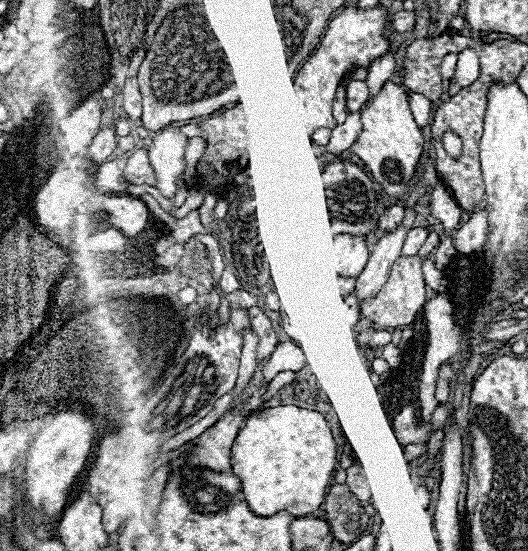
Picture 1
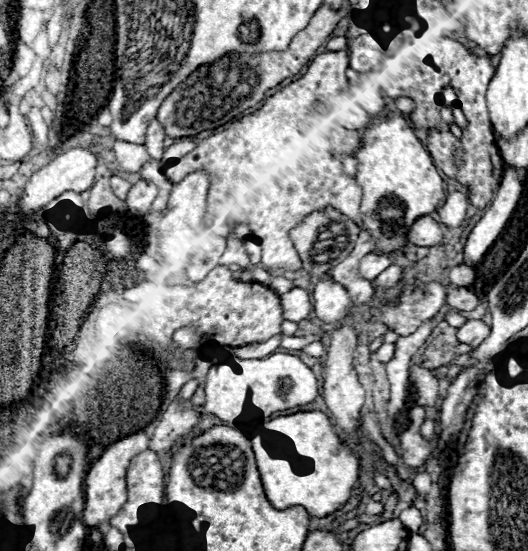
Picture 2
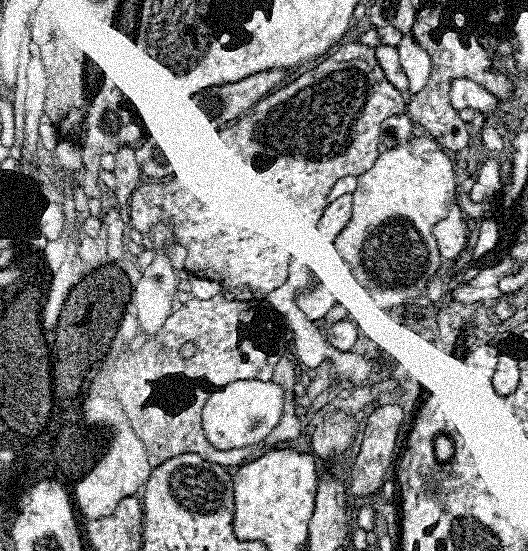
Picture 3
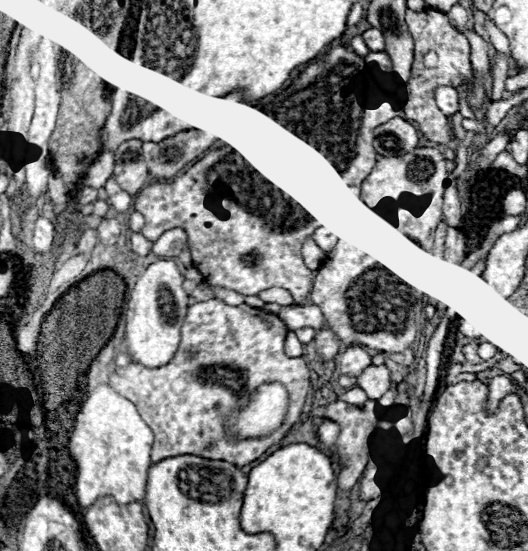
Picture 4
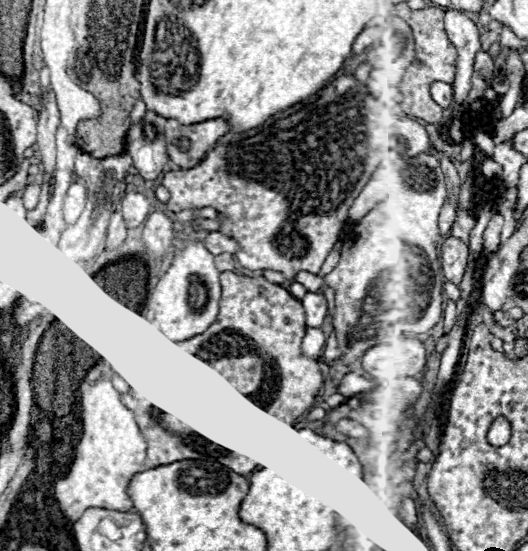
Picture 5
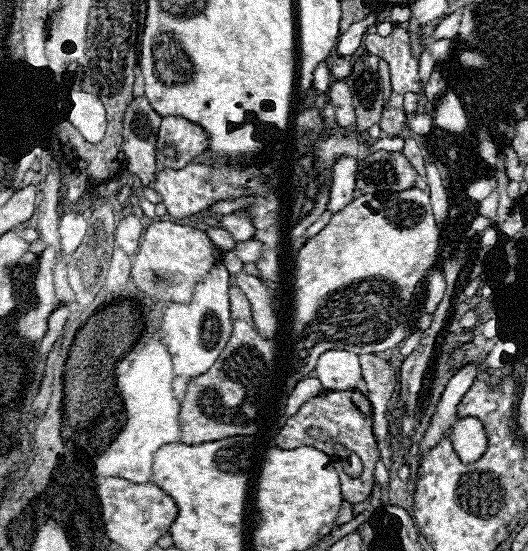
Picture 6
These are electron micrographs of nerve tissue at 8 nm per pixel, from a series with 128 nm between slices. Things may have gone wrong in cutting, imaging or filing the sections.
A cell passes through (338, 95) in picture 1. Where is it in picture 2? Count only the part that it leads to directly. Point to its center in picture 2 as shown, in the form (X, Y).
(356, 118)

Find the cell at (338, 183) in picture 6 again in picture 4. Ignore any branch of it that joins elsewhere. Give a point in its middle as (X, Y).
(325, 237)

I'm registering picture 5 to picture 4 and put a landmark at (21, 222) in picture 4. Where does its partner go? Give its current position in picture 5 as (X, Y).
(57, 183)

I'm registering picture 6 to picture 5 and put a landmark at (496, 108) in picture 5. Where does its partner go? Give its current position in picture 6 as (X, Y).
(469, 120)

